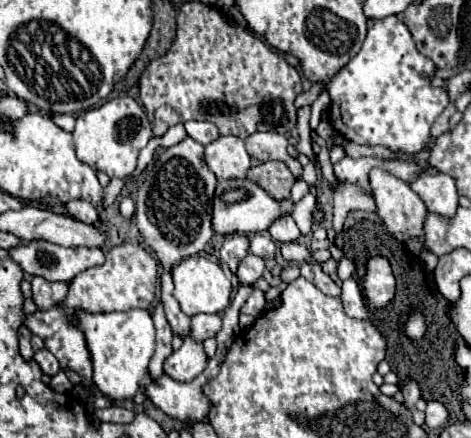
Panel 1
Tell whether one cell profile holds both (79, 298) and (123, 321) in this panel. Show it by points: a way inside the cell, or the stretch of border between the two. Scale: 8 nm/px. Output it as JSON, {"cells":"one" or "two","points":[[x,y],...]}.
{"cells":"two","points":[[93,386],[93,366],[90,350],[88,350],[86,335],[77,323],[80,314],[109,314],[117,311],[125,312],[131,309],[148,309]]}

